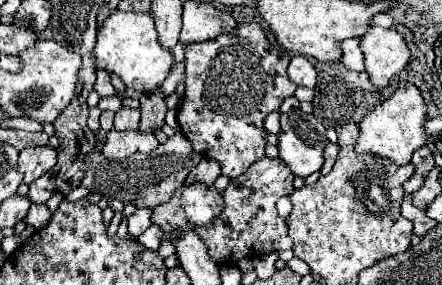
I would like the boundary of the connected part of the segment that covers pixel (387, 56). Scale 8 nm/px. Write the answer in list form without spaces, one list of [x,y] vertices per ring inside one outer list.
[[[370,27],[360,39],[360,49],[364,53],[370,83],[378,89],[386,87],[390,77],[400,73],[410,59],[406,41],[396,29]]]

